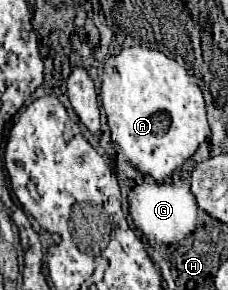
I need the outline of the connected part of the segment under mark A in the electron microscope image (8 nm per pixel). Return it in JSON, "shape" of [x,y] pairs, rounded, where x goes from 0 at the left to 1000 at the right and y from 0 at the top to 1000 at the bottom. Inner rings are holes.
{"shape":[[[592,159],[531,172],[531,186],[513,193],[487,193],[452,228],[443,366],[469,393],[487,483],[531,503],[539,531],[610,593],[662,607],[680,628],[741,628],[759,586],[829,552],[873,497],[899,490],[917,469],[899,345],[873,297],[846,290],[838,255],[803,228],[785,228],[768,207],[732,200],[697,172]]]}

